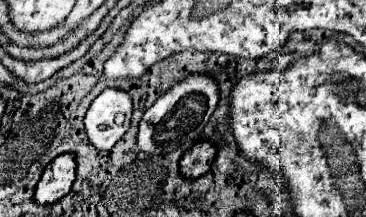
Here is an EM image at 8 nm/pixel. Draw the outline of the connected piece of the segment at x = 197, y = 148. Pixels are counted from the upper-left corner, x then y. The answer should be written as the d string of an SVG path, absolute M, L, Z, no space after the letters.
M198 141L182 155L180 171L184 173L184 177L196 179L196 177L208 173L214 157L216 157L216 145L210 141Z

